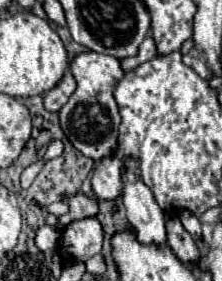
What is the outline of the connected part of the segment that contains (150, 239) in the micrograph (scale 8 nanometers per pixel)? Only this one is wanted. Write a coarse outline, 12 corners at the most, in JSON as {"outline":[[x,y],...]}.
{"outline":[[126,161],[124,207],[142,245],[166,245],[166,215]]}

